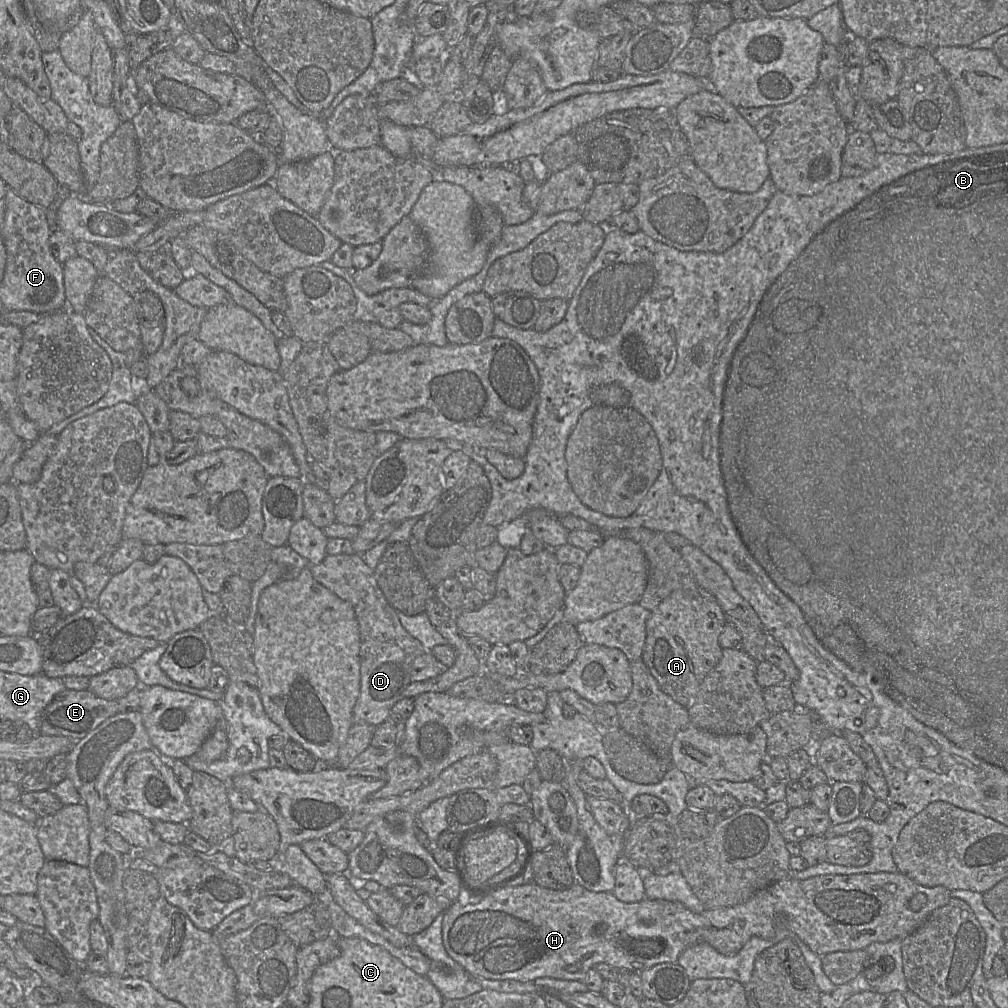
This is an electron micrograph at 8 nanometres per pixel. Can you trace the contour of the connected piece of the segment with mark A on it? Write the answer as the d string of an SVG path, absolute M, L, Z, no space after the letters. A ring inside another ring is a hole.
M674 590L651 612L642 660L660 688L681 705L691 704L704 678L719 663L722 657L719 635L725 624L722 609L704 592Z

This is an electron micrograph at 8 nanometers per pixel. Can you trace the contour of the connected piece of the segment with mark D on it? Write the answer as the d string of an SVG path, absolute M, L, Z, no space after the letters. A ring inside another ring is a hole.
M357 554L326 555L318 565L310 566L313 578L354 607L360 632L360 695L353 709L353 722L378 726L389 720L393 706L411 683L413 661L427 650L401 625L398 611L386 600L378 586L374 570Z

